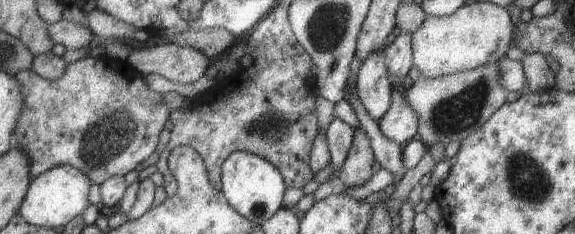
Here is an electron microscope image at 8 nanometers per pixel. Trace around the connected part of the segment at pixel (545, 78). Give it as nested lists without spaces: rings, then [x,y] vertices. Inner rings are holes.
[[[539,52],[528,54],[519,64],[523,76],[527,77],[527,87],[523,91],[518,91],[519,95],[523,96],[525,93],[536,93],[554,88],[555,75]]]

